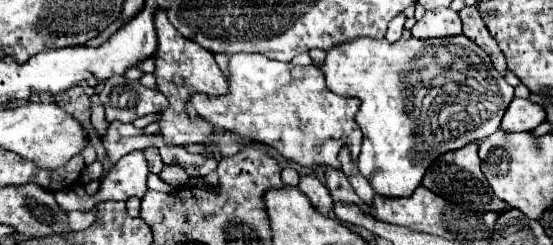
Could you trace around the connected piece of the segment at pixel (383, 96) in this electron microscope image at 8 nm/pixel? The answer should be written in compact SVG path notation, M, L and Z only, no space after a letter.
M466 35L444 39L410 37L396 43L358 37L354 41L334 45L326 51L324 63L316 67L324 73L330 91L346 97L358 97L362 101L360 111L356 113L356 123L364 135L358 167L374 191L388 197L408 197L408 193L420 185L426 169L438 155L494 133L514 97L514 87L504 81L504 77L494 69L490 57Z

